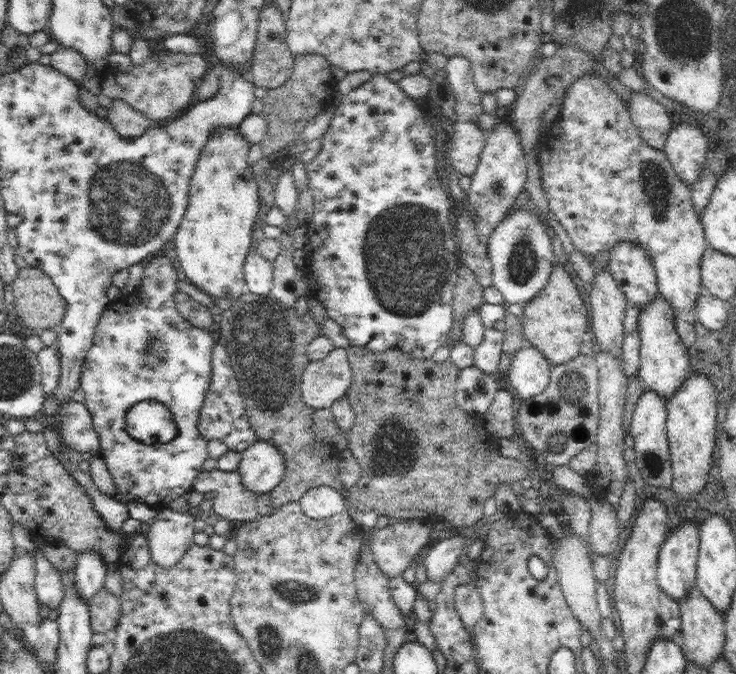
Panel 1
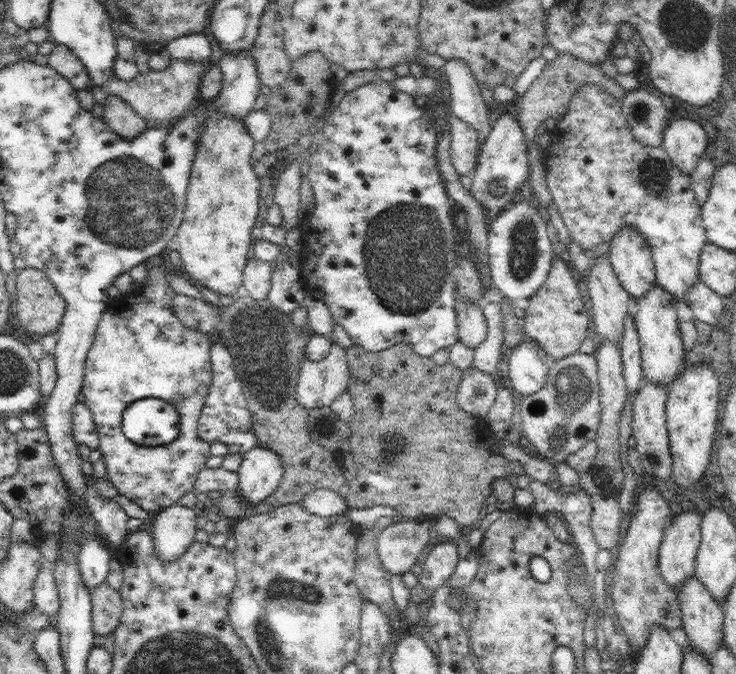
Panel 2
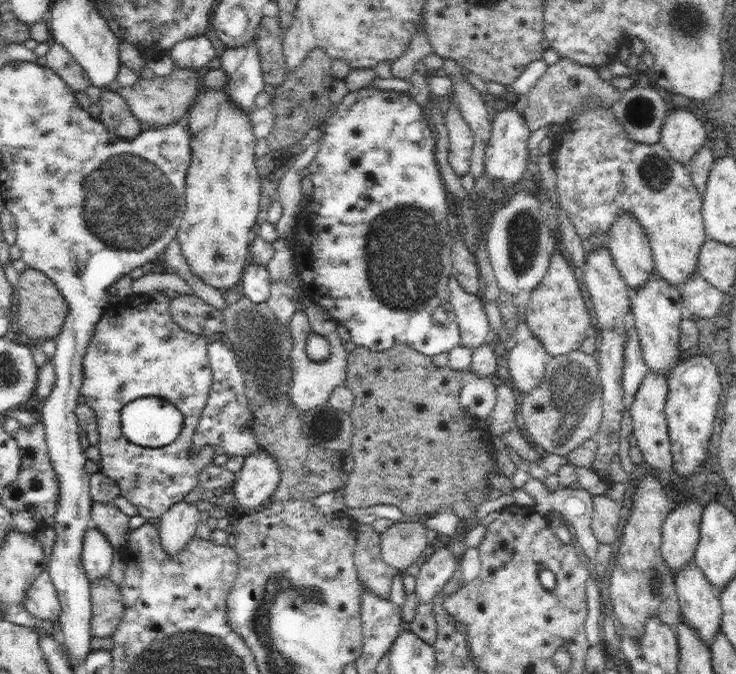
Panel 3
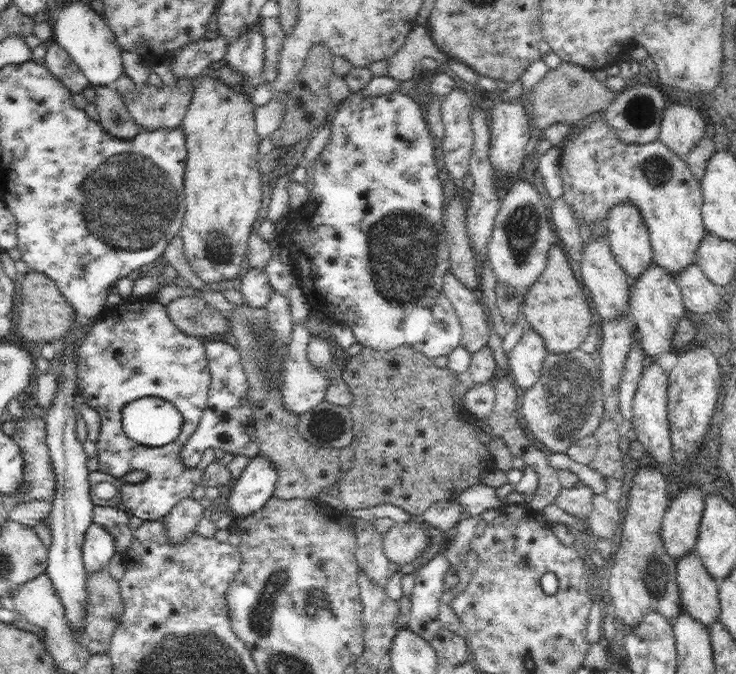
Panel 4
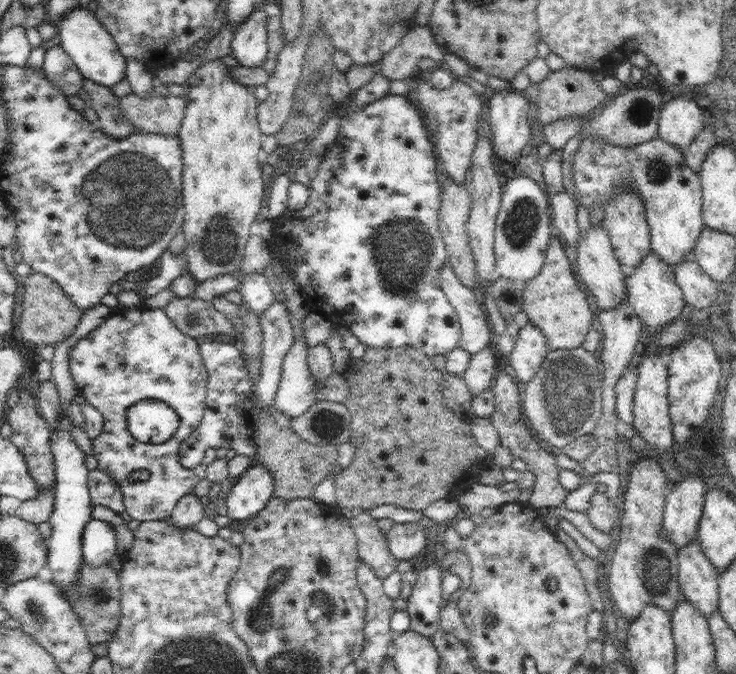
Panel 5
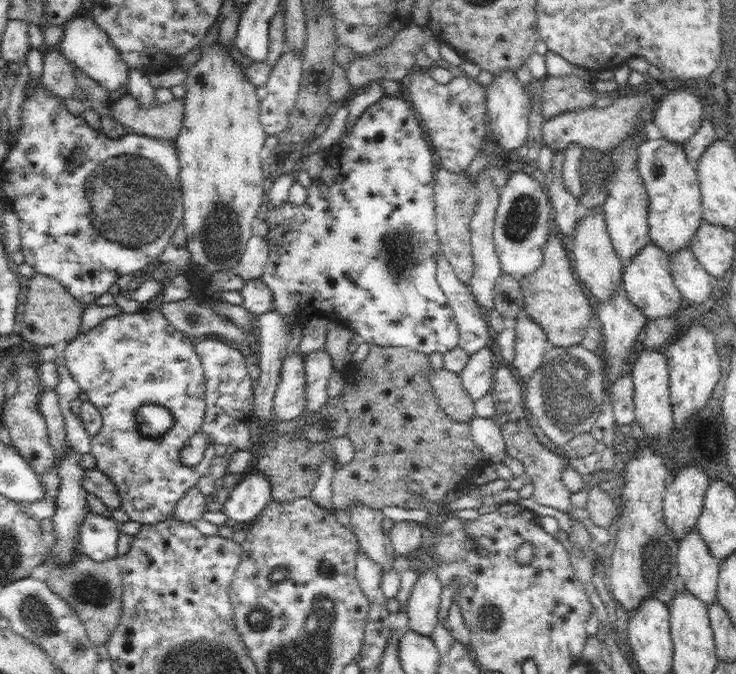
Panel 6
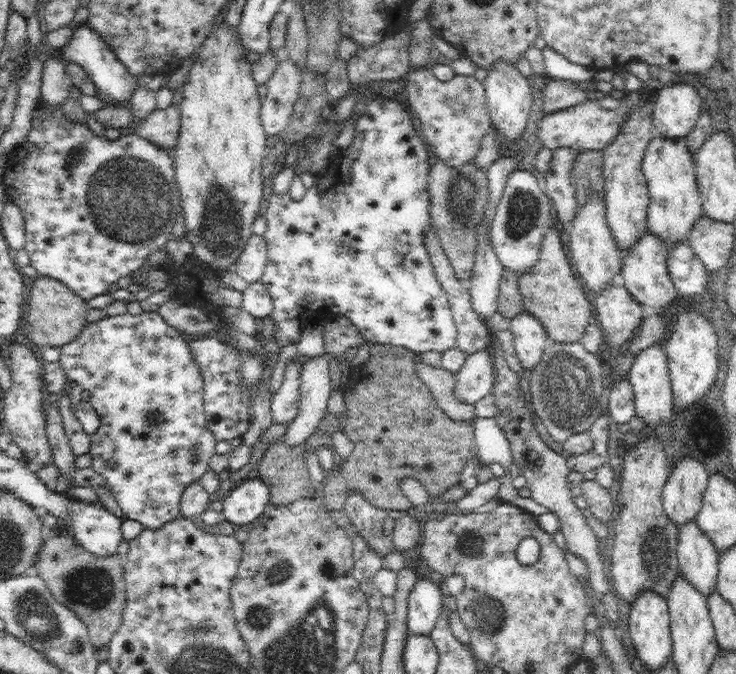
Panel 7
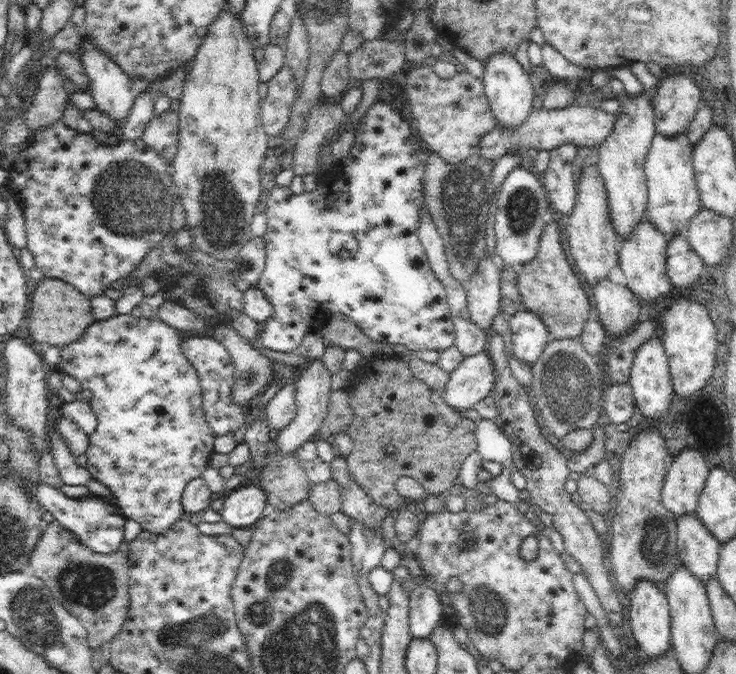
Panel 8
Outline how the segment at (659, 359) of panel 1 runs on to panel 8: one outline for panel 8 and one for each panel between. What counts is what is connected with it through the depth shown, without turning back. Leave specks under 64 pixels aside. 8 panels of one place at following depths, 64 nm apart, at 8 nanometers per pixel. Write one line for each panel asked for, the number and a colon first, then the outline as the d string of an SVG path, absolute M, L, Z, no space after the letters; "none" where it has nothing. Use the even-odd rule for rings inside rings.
2: M655 282L655 286L635 300L635 328L639 334L639 350L641 350L641 368L645 380L659 382L661 386L669 388L673 378L685 368L685 348L683 338L677 322L677 304L679 298L671 292L667 292L661 284Z
3: M653 270L653 274L647 278L645 284L641 284L639 288L631 292L629 312L633 314L635 330L639 334L639 346L641 346L643 360L649 368L659 370L665 376L667 376L667 372L663 372L665 364L669 360L679 360L683 356L683 352L679 350L679 332L681 332L681 312L679 310L681 308L683 308L683 300L681 300L679 290L671 282L667 282L657 270Z
4: M651 262L649 268L633 278L629 282L629 314L633 316L635 324L637 324L637 332L639 332L639 342L641 348L645 350L647 360L655 360L657 354L661 352L671 352L671 336L677 330L679 320L685 316L685 306L683 306L683 298L681 298L681 290L675 282L675 276L665 270L663 266L659 266L657 262Z
5: M653 250L643 256L639 266L633 266L631 270L625 272L625 288L627 288L625 300L633 306L635 314L641 318L643 332L647 336L653 336L657 328L661 328L661 326L669 324L671 320L675 320L681 314L681 308L685 306L683 292L675 284L673 268L665 260L661 260L661 256L655 254Z
6: M653 240L645 242L645 246L631 258L631 262L623 268L623 284L621 288L627 292L629 300L645 314L647 320L653 318L669 318L681 306L681 292L675 288L673 278L669 274L669 254L663 252Z
7: M649 228L643 232L643 236L639 236L639 240L631 248L621 250L621 276L625 278L625 288L649 314L659 314L661 310L669 312L669 302L679 296L667 272L667 254L669 250L665 242L655 236Z
8: M641 218L629 236L625 236L623 240L617 242L617 264L621 266L625 280L627 280L627 288L639 298L639 300L657 300L659 296L665 296L673 284L667 276L665 270L665 260L667 260L667 240L663 236L663 232L647 218Z

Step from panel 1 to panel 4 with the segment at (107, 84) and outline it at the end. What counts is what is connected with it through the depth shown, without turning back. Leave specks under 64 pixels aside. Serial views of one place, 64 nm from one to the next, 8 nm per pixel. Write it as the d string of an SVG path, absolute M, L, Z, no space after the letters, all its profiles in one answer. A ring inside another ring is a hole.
M181 78L181 80L175 80L175 88L153 88L153 86L145 86L141 90L131 90L127 92L125 96L121 96L121 102L123 102L123 108L127 110L127 114L131 116L133 124L139 126L141 130L145 132L155 132L155 130L165 130L165 132L171 132L171 130L177 130L183 122L183 116L185 116L185 110L191 102L191 92L193 92L193 82L195 78Z

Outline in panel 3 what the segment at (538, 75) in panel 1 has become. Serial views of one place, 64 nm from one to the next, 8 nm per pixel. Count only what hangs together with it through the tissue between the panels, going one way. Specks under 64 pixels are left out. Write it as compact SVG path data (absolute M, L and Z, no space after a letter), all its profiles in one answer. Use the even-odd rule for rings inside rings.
M563 58L557 64L549 66L547 72L535 82L535 86L525 96L525 108L527 110L523 114L523 120L525 120L527 128L531 130L531 134L537 128L545 128L551 124L565 126L571 120L575 120L577 116L581 116L583 110L587 110L589 106L609 110L621 98L621 94L623 94L621 90L613 88L609 82L603 82L597 76L597 68L581 66L581 64L575 64L573 60Z

